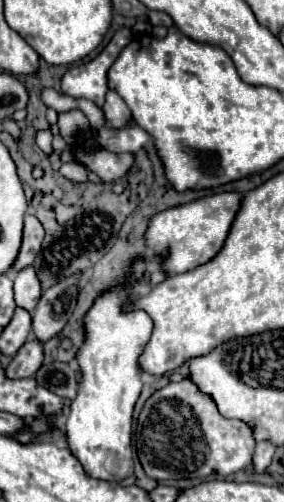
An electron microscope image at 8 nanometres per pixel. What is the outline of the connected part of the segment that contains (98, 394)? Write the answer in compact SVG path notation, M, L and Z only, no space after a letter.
M137 257L131 261L129 271L125 279L117 285L111 285L105 289L91 305L83 319L83 329L85 329L85 339L83 345L77 351L77 363L79 363L79 391L77 397L69 405L69 415L65 423L65 433L67 433L67 445L71 453L81 461L85 467L87 475L95 479L105 479L105 481L121 481L129 475L133 475L133 450L131 443L131 429L133 421L133 407L135 401L139 399L141 393L141 367L139 367L139 357L141 351L145 349L145 343L151 337L153 331L153 319L141 309L131 309L125 311L125 305L131 305L139 299L135 293L135 287L141 283L145 271L147 271L149 261L143 257Z

